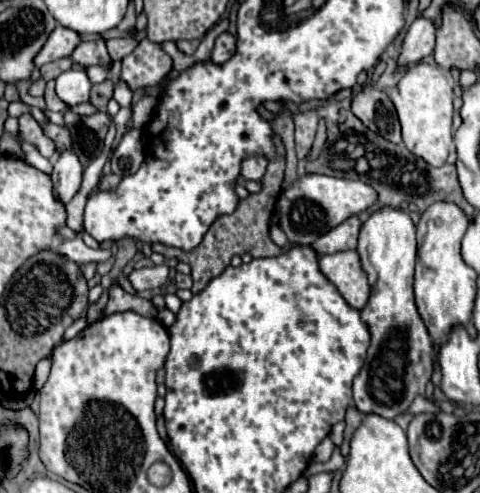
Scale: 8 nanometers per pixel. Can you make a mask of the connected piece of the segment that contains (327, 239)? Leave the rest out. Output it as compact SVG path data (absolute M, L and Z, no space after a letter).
M349 217L347 221L343 221L339 227L331 229L331 233L321 235L315 243L313 249L317 251L317 255L331 255L331 253L339 253L339 251L349 251L357 247L357 235L359 235L359 219L357 217Z

